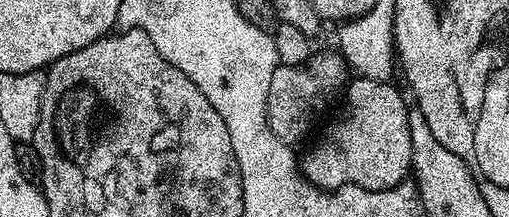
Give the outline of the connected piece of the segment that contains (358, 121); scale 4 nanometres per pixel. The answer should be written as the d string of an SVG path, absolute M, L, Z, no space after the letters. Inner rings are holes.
M357 75L347 82L340 118L299 158L298 168L305 181L325 191L335 191L343 185L382 191L409 180L412 173L410 105L394 86Z

